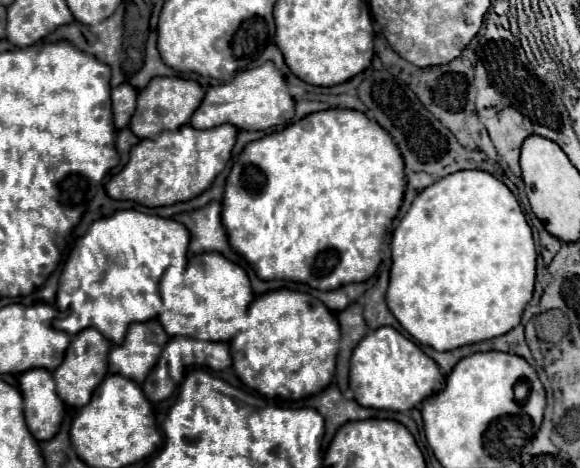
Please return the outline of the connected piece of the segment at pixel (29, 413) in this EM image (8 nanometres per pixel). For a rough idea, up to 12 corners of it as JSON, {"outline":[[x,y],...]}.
{"outline":[[49,370],[19,376],[23,414],[35,440],[51,440],[65,404]]}

